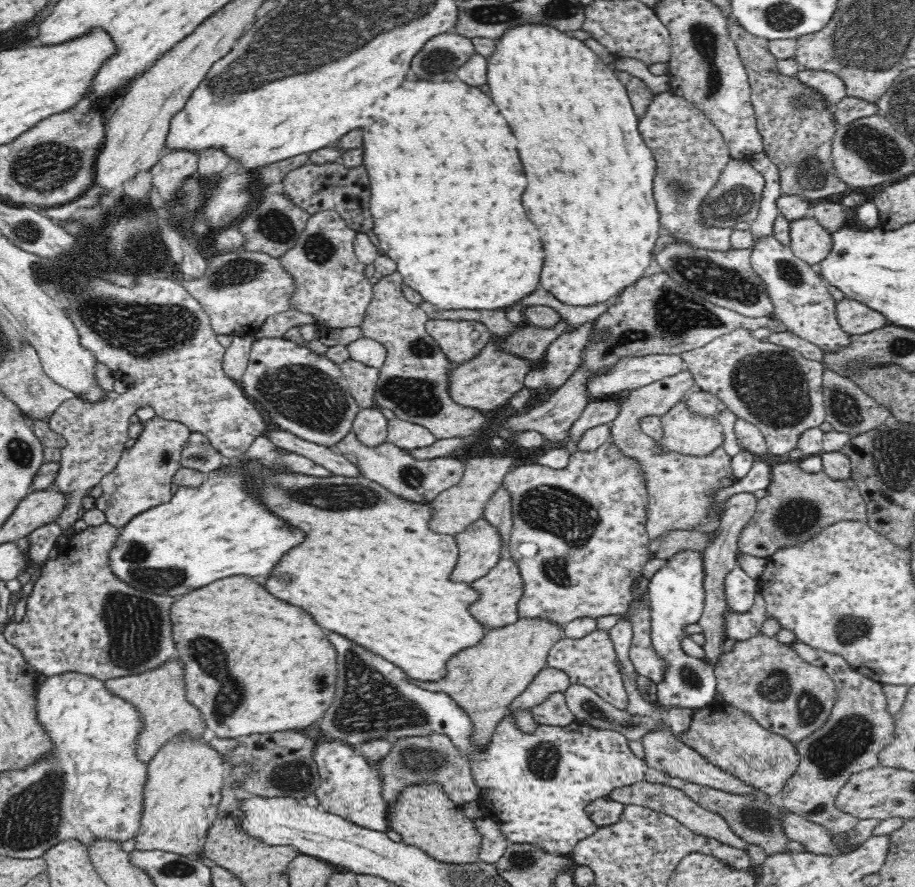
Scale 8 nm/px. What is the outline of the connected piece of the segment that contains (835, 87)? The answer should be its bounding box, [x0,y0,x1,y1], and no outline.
[795,69,848,107]

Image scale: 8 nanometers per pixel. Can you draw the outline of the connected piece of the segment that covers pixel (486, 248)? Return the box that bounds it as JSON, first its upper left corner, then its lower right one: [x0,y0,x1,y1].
[361,76,544,310]

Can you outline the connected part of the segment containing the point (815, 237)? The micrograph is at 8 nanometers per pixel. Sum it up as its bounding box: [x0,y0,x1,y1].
[789,216,832,265]

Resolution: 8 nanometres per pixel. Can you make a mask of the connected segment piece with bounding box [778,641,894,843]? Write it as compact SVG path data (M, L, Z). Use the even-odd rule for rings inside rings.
M796 641L794 650L814 666L822 667L835 682L836 697L828 722L797 746L798 768L790 775L778 797L787 811L822 825L842 841L843 834L859 821L838 810L835 798L850 775L879 766L878 753L893 739L893 715L886 712L886 697L881 684L852 669L839 654L827 653Z

